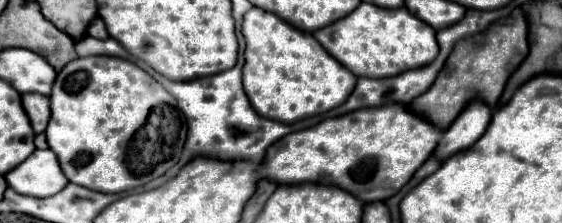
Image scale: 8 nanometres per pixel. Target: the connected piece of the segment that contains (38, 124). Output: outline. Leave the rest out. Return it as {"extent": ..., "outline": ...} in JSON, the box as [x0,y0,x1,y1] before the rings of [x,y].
{"extent":[22,93,50,133],"outline":[[[24,93],[22,107],[30,117],[32,129],[36,133],[42,133],[50,121],[50,99],[46,95],[38,95],[38,93]]]}

